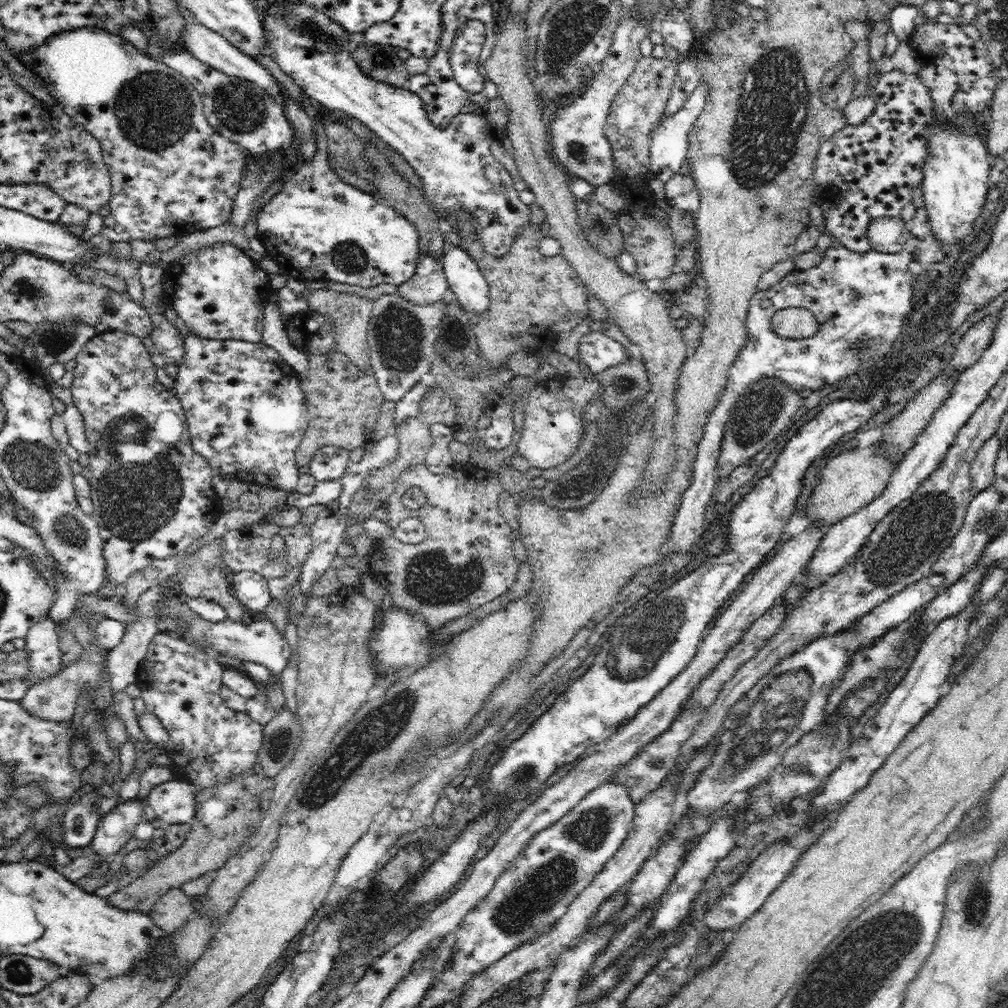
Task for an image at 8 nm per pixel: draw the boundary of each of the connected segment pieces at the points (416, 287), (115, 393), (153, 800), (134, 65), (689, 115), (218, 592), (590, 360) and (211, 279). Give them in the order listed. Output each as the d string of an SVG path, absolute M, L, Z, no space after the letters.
M422 253L415 274L398 287L398 292L416 304L434 304L442 300L442 294L448 288L442 260Z
M114 329L100 333L86 342L84 348L81 349L80 355L75 359L76 368L73 371L74 382L71 387L73 404L78 407L84 418L85 435L88 441L87 453L90 457L88 467L92 471L92 478L89 480L91 500L93 501L92 518L98 523L100 537L102 537L102 557L106 560L106 582L104 582L104 586L100 590L94 592L98 597L112 597L118 584L125 583L133 572L142 570L142 568L151 563L151 560L184 554L184 550L194 540L202 538L208 532L208 528L216 522L216 518L224 511L220 498L216 495L213 488L212 474L214 470L210 468L204 456L194 452L190 440L185 438L187 421L182 405L176 399L172 390L170 390L168 383L163 381L162 374L153 364L153 359L154 357L148 353L140 336Z
M166 781L153 787L148 796L152 814L171 824L192 823L196 814L199 791L188 781Z
M89 26L71 30L76 32L66 30L58 38L50 36L33 54L15 56L51 90L62 110L101 144L111 176L110 212L103 220L101 235L111 242L154 241L226 224L249 155L210 126L200 102L203 96L177 70L144 54L120 35Z
M700 83L686 99L686 102L684 102L685 105L681 106L678 112L675 112L673 115L663 115L662 120L656 125L655 130L651 134L651 145L649 148L649 172L652 178L665 183L674 174L680 172L682 164L687 161L688 132L692 130L696 118L704 110L706 100L708 100L708 85Z
M215 538L212 542L204 545L200 550L189 555L183 555L181 566L177 574L183 594L189 597L204 597L215 600L226 610L226 616L234 621L244 618L244 608L241 602L234 596L231 590L232 571L220 563L220 554L224 550L224 539Z
M589 331L579 345L582 364L595 376L611 367L626 362L626 348L602 331Z
M229 242L214 243L184 253L165 269L165 276L173 281L172 293L165 296L169 304L186 323L190 333L202 338L245 340L260 343L263 336L264 309L274 288L270 277L257 261L253 261L241 247Z

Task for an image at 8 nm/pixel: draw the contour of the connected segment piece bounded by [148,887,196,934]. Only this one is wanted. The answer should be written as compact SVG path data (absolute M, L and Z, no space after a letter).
M172 887L153 905L149 917L164 933L177 931L196 912L180 887Z

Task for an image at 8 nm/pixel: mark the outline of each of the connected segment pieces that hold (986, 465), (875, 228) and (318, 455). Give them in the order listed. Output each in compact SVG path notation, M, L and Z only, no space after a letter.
M994 434L980 447L970 469L972 479L972 494L991 488L995 481L995 462L999 451L1000 441Z
M901 215L872 219L867 228L871 248L878 252L900 253L910 238L911 231Z
M328 444L318 448L309 464L309 472L319 480L340 480L350 465L349 451Z

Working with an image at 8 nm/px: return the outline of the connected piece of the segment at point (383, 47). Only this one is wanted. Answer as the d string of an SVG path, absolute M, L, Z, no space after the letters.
M389 44L358 45L352 53L364 75L400 88L410 78L406 63Z

